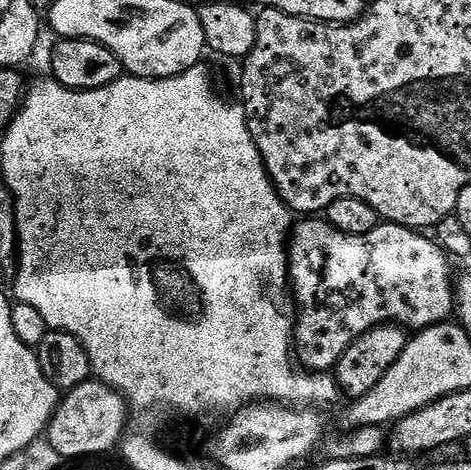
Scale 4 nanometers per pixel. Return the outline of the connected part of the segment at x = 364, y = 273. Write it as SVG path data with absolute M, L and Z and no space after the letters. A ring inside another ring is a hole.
M301 219L294 224L287 242L288 270L291 282L291 297L297 300L297 313L293 327L293 343L295 357L306 370L314 373L323 373L336 370L339 359L359 335L371 331L380 325L400 325L406 331L420 331L430 329L432 325L448 322L455 313L455 273L449 270L451 258L432 236L416 229L408 229L402 225L392 223L378 223L367 235L347 235L335 227L331 227L324 219Z

